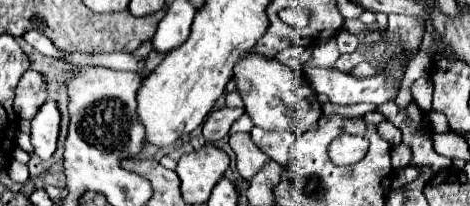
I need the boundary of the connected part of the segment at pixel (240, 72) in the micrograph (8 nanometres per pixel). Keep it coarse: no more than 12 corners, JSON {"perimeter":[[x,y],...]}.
{"perimeter":[[249,49],[233,67],[245,113],[313,131],[321,103],[301,71]]}

